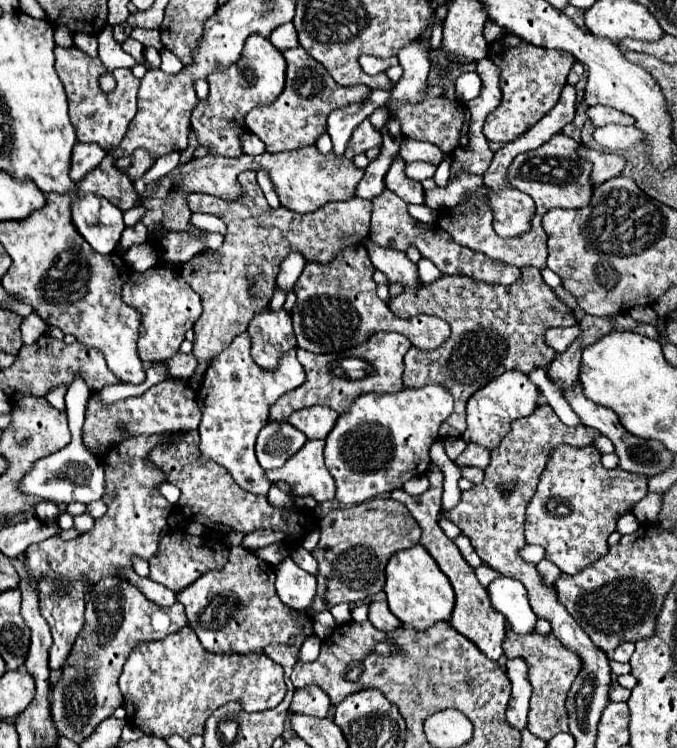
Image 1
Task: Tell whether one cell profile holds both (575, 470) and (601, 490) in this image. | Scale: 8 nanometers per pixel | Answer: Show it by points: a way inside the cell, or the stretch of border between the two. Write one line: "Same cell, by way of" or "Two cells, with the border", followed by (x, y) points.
Same cell, by way of (589, 479)

